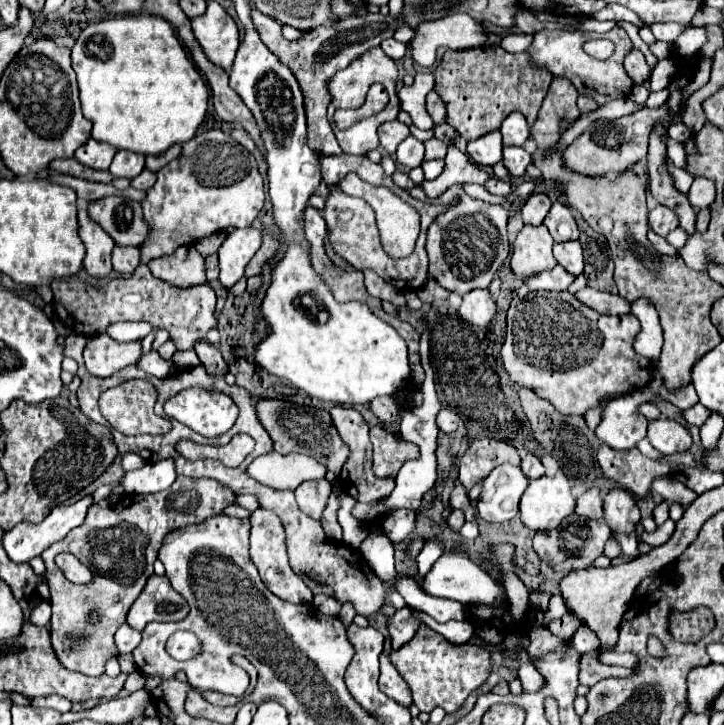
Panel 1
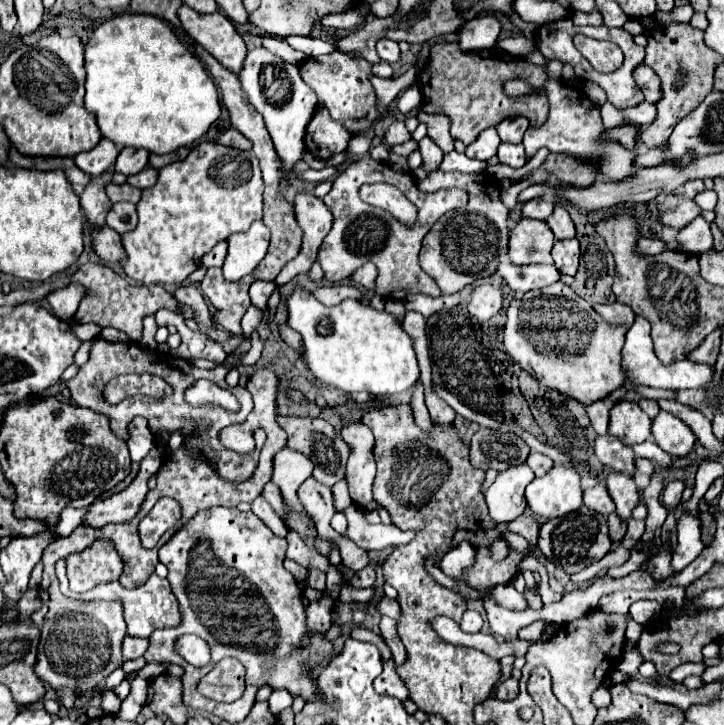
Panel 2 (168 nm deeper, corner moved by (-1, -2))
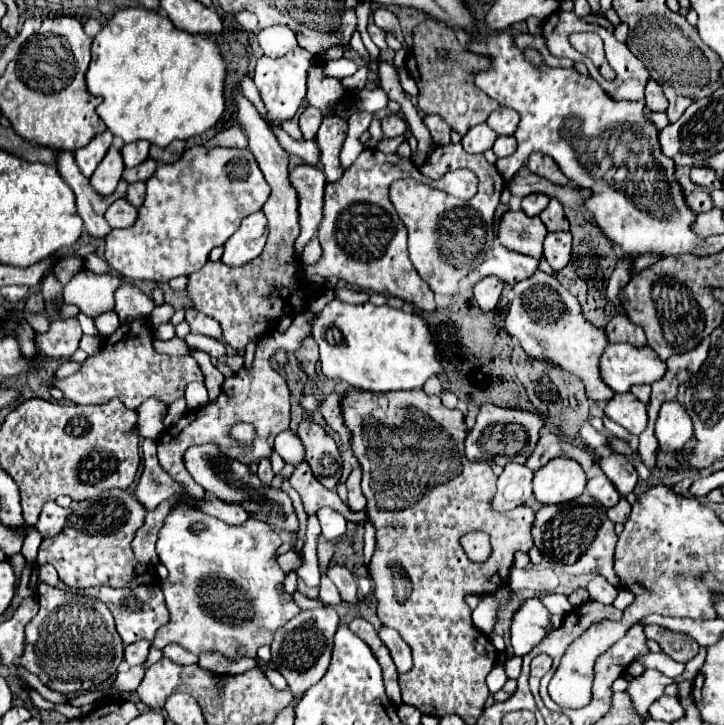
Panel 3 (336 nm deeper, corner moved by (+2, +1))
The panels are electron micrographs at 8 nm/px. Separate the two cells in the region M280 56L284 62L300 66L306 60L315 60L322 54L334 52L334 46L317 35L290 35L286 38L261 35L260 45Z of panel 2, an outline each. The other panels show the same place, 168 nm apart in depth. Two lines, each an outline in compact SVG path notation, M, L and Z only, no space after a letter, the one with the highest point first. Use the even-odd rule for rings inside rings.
M261 35L259 46L266 48L276 56L280 56L280 58L282 58L284 62L288 62L288 64L300 66L303 62L309 60L309 57L305 56L305 54L295 48L293 49L292 46L286 42L285 38L280 39L280 37Z
M290 35L285 40L293 49L302 52L312 60L320 57L321 54L330 54L335 51L330 42L321 40L317 35Z

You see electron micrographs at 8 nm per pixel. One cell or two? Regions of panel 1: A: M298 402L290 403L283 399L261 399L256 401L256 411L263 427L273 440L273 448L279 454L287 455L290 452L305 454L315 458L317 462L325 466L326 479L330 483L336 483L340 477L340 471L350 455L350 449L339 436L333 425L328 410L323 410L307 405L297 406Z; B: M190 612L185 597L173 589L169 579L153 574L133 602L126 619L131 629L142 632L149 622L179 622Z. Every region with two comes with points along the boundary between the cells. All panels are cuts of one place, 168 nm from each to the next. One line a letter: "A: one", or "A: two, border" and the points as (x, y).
A: one
B: one

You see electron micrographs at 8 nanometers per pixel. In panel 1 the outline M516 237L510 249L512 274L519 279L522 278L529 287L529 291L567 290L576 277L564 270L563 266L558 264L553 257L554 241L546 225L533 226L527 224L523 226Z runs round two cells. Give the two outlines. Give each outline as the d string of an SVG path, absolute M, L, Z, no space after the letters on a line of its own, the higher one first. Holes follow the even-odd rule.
M545 224L523 226L510 249L512 274L517 278L533 276L558 264L553 257L553 238Z
M556 264L549 270L543 270L542 273L533 274L530 277L524 277L524 283L529 287L529 291L539 290L567 290L575 276L564 270L563 266Z

